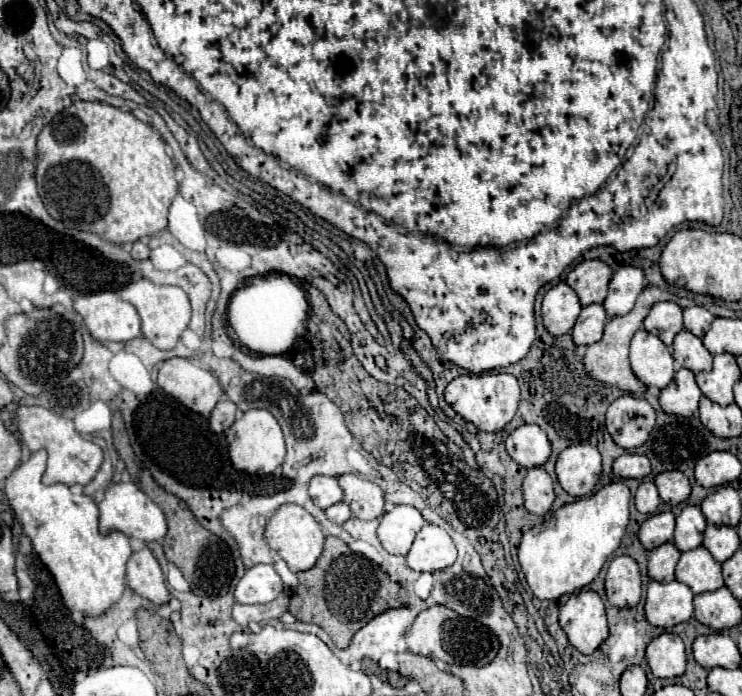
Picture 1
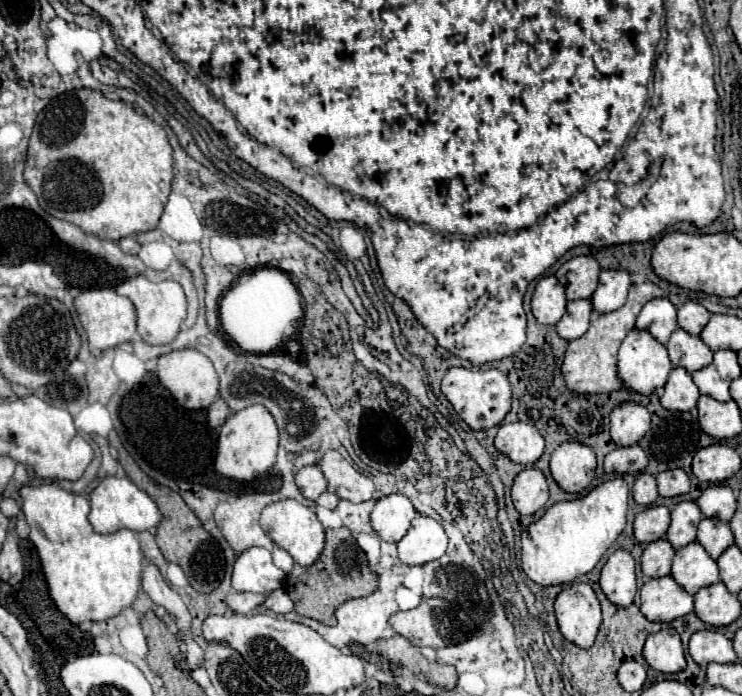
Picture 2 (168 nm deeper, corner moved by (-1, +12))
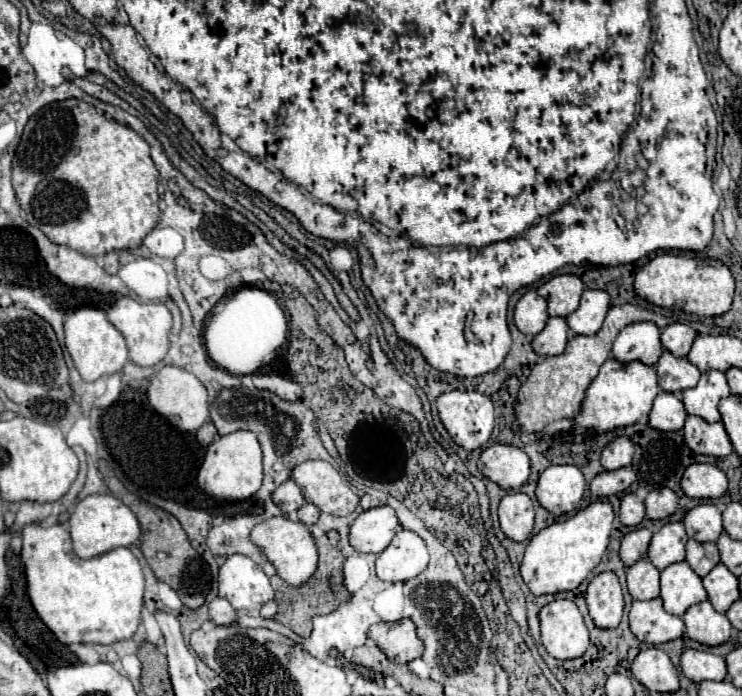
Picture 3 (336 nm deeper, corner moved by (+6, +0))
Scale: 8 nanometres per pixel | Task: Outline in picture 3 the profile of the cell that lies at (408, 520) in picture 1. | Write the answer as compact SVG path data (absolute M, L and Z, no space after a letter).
M376 506L358 514L350 528L350 544L358 552L382 552L400 530L396 512L390 506Z

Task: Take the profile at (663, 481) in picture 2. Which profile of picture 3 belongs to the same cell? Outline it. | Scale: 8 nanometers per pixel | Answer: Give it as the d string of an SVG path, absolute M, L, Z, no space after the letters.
M670 488L652 490L646 496L644 506L646 506L646 516L650 520L664 520L664 518L668 518L668 516L672 516L676 512L678 496Z

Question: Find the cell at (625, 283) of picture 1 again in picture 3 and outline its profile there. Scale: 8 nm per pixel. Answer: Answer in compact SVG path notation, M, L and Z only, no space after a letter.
M584 290L580 306L566 316L566 324L574 334L592 336L600 330L608 308L610 308L610 298L604 290Z

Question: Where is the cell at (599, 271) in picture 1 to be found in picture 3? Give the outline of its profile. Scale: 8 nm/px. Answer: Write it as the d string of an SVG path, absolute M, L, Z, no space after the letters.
M566 274L546 280L542 286L538 286L536 292L546 300L550 316L566 318L570 312L578 308L580 296L584 292L584 284L578 276Z

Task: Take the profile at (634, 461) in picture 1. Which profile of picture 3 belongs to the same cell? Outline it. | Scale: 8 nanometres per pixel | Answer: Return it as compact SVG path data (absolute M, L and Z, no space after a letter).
M620 468L614 472L602 472L590 482L590 492L598 498L608 498L612 494L620 494L628 490L628 486L636 480L632 468Z

